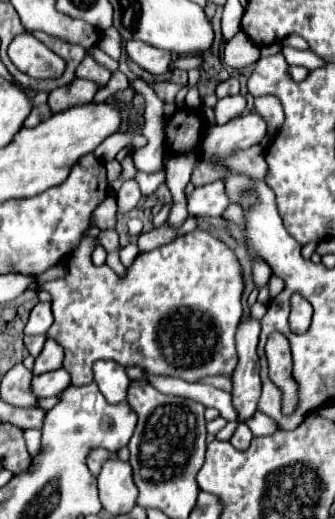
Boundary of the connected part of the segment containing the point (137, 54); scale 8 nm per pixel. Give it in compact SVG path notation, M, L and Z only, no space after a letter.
M131 41L127 43L127 55L145 71L153 73L153 75L163 75L171 69L171 53L151 47L147 43L139 43L139 41Z

